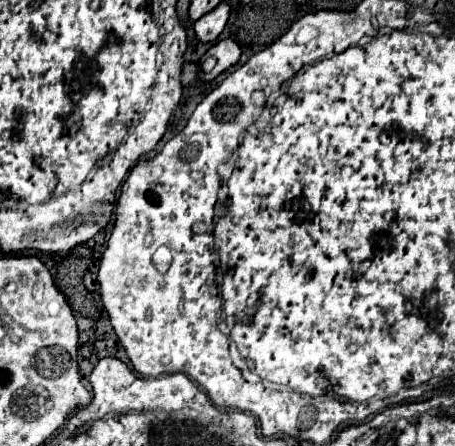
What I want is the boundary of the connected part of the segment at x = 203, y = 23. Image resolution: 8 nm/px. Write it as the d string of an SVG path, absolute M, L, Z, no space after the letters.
M218 5L216 9L212 9L210 13L206 13L204 17L200 17L194 23L194 33L196 39L200 43L212 43L216 41L216 37L222 33L224 25L226 25L226 17L228 17L228 9L226 5Z

